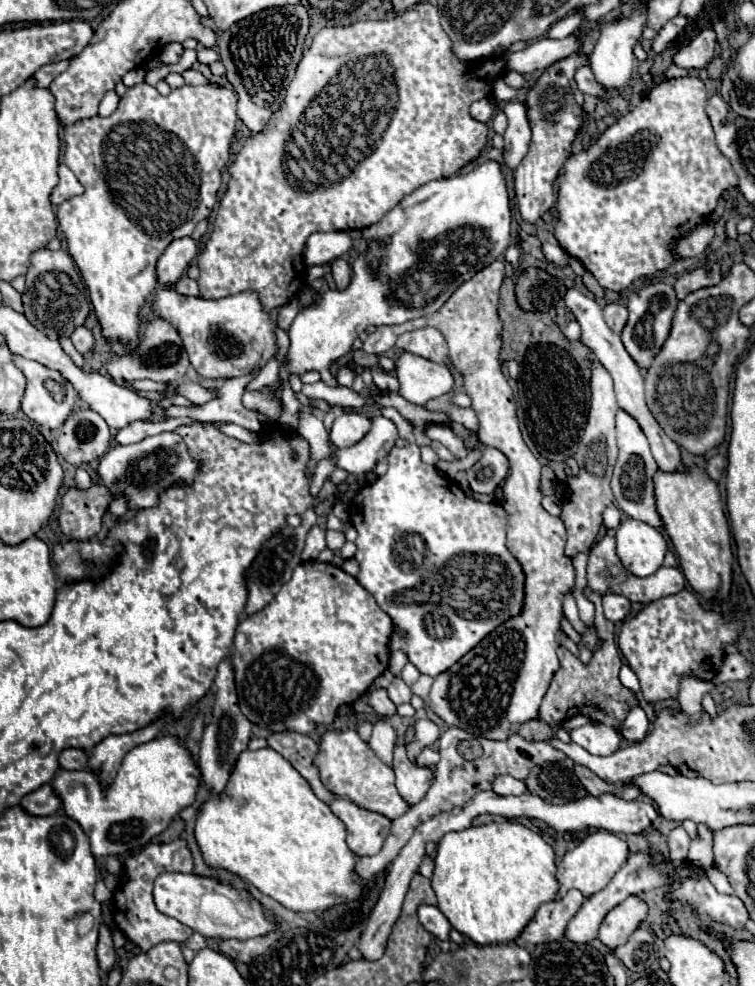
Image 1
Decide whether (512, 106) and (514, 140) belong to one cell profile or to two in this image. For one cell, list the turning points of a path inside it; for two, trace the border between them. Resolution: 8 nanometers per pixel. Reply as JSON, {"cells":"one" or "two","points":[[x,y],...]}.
{"cells":"one","points":[[514,123]]}

